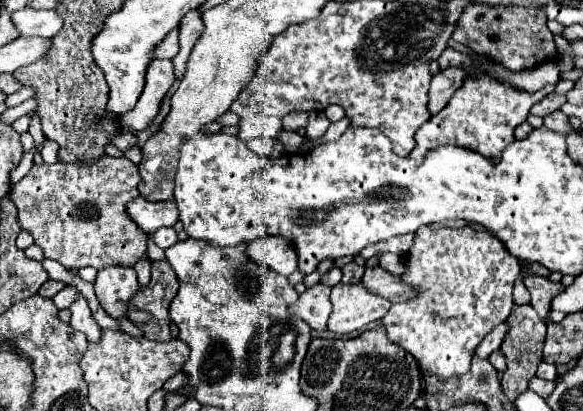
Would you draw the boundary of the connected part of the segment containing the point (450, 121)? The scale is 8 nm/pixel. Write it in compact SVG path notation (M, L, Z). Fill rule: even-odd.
M491 77L465 79L463 85L451 97L449 105L439 115L431 117L415 133L415 147L409 153L409 157L421 163L431 149L437 149L439 145L457 145L457 147L467 147L471 151L477 151L479 155L495 163L501 157L501 151L515 141L513 137L515 127L521 125L527 119L529 109L549 93L551 87L543 87L535 93L519 93L513 87L505 87L503 83Z

